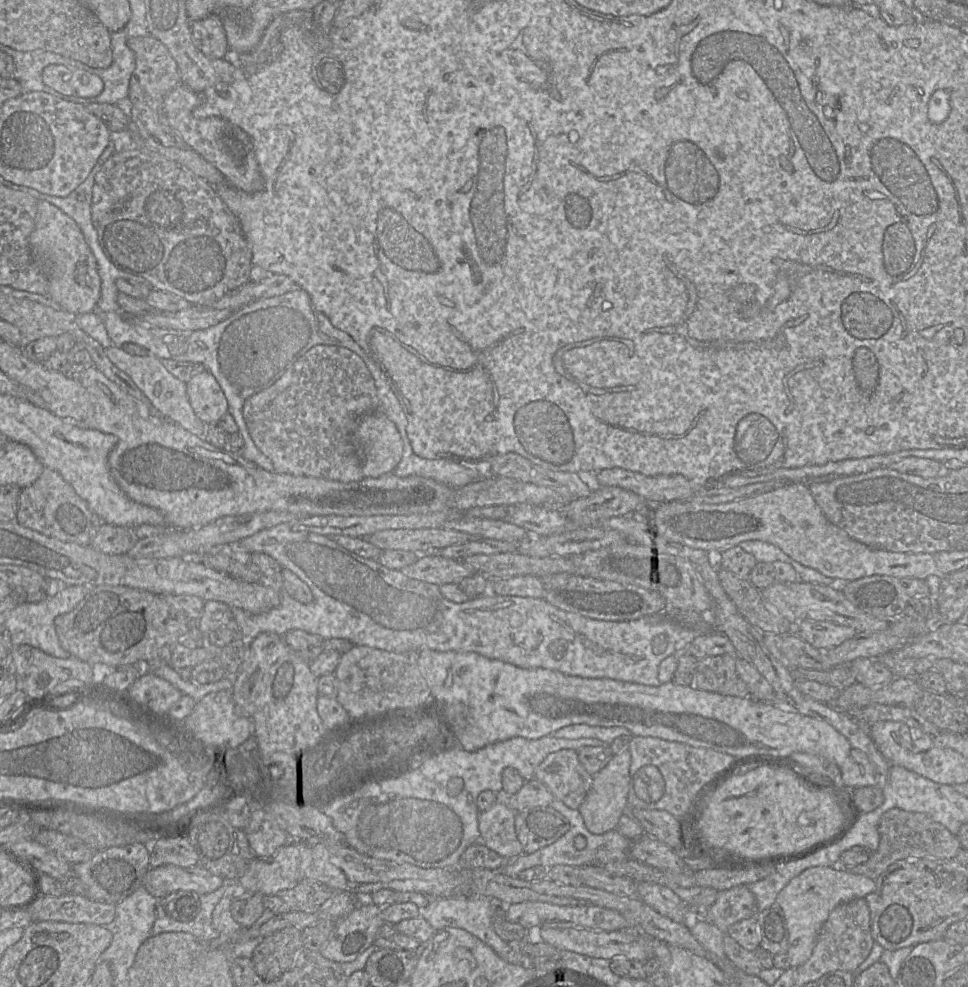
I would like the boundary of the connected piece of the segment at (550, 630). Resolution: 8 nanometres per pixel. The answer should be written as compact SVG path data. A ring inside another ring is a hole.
M289 523L261 530L238 542L241 552L264 553L305 582L313 594L312 602L301 603L286 591L280 591L280 604L261 614L250 614L232 608L233 626L247 642L263 632L283 636L291 630L302 630L323 640L345 639L356 646L367 646L395 653L415 653L422 649L440 652L475 652L524 669L543 668L568 676L608 678L646 686L659 686L660 663L671 655L684 652L698 636L709 632L679 626L657 614L636 620L602 621L558 609L543 598L500 596L487 592L464 603L446 599L439 586L411 579L400 570L388 569L377 560L366 559L340 546L331 536L294 531Z

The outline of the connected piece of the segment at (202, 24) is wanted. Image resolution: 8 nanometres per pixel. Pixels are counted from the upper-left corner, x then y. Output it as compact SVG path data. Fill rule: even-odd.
M219 14L191 22L191 34L195 45L211 58L228 57L228 45Z

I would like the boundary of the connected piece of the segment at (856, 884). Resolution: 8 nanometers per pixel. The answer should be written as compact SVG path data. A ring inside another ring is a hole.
M841 866L812 867L794 877L778 894L776 903L781 907L789 932L791 967L797 968L811 957L820 930L831 911L841 903L865 898L874 892L874 880L859 874L850 873Z

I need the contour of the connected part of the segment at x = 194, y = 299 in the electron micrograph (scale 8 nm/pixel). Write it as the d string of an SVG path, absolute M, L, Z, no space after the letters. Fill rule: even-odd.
M133 147L113 153L95 175L91 202L92 223L106 257L118 269L145 279L153 289L173 293L194 306L211 306L226 293L239 288L250 279L251 271L254 270L251 250L238 219L217 195L214 187L186 167L163 157L147 147Z

